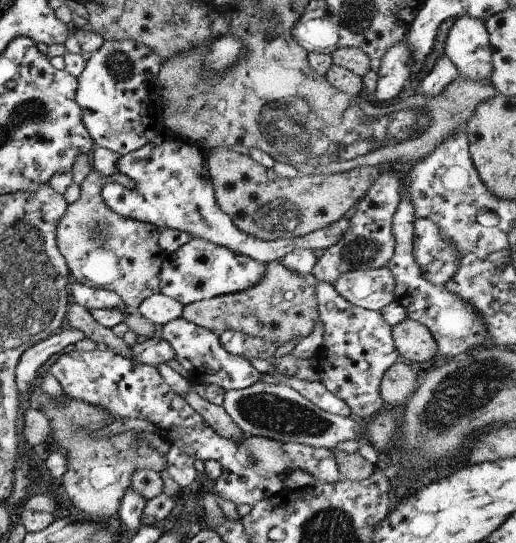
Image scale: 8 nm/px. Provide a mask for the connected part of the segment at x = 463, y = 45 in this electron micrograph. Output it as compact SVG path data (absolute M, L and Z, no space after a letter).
M467 17L455 19L444 41L444 54L453 62L458 76L471 80L490 78L490 52L484 21Z

